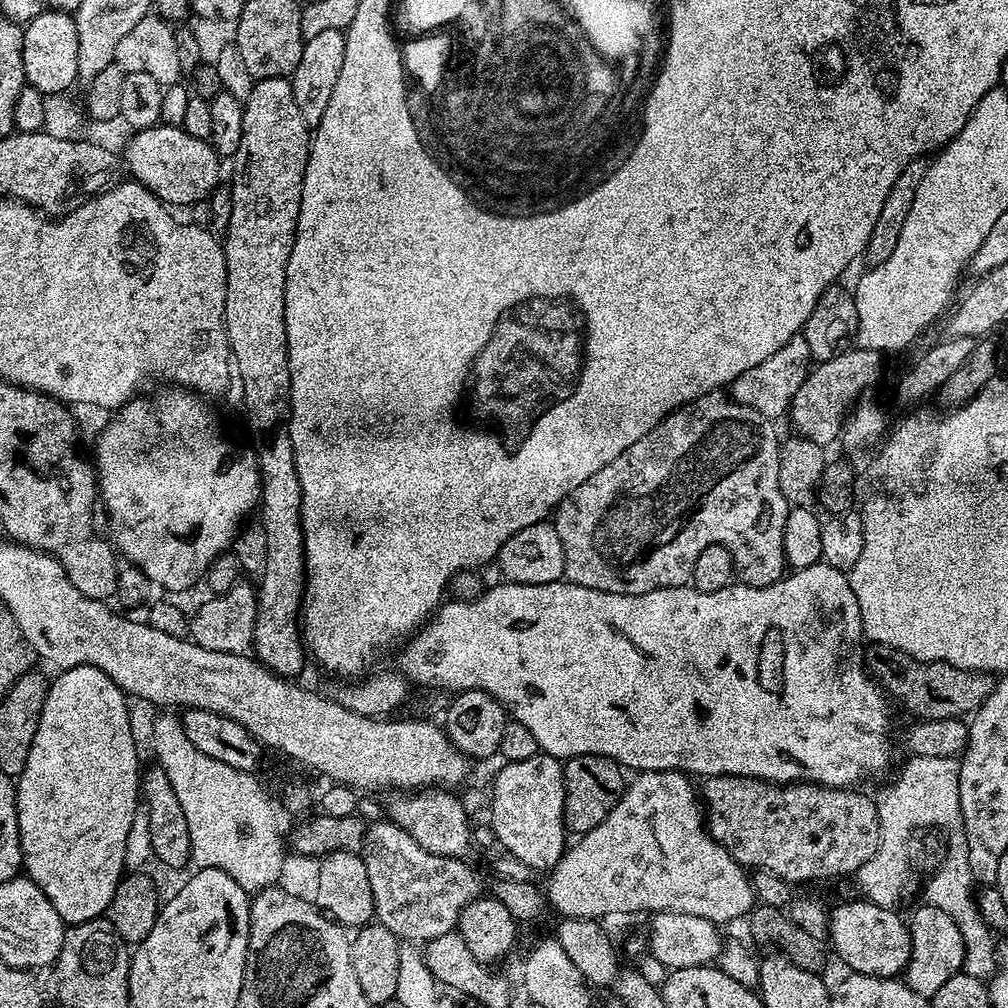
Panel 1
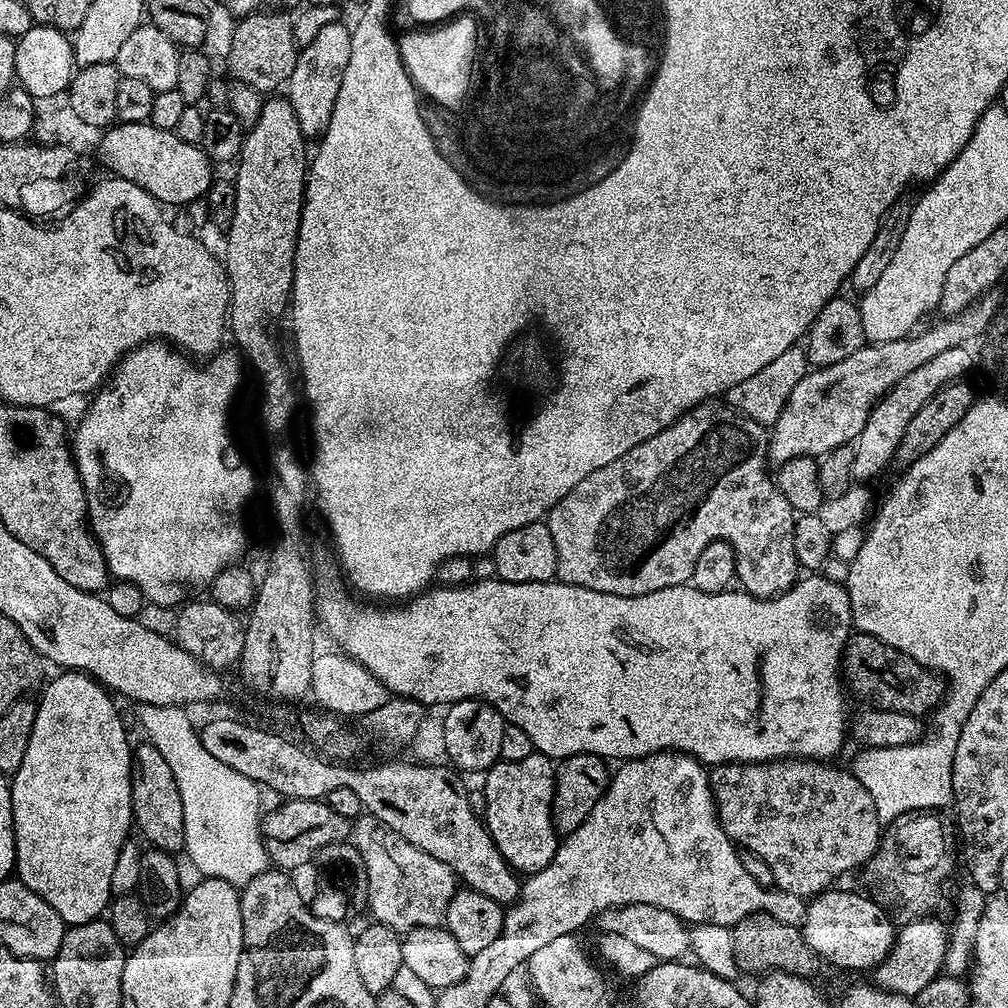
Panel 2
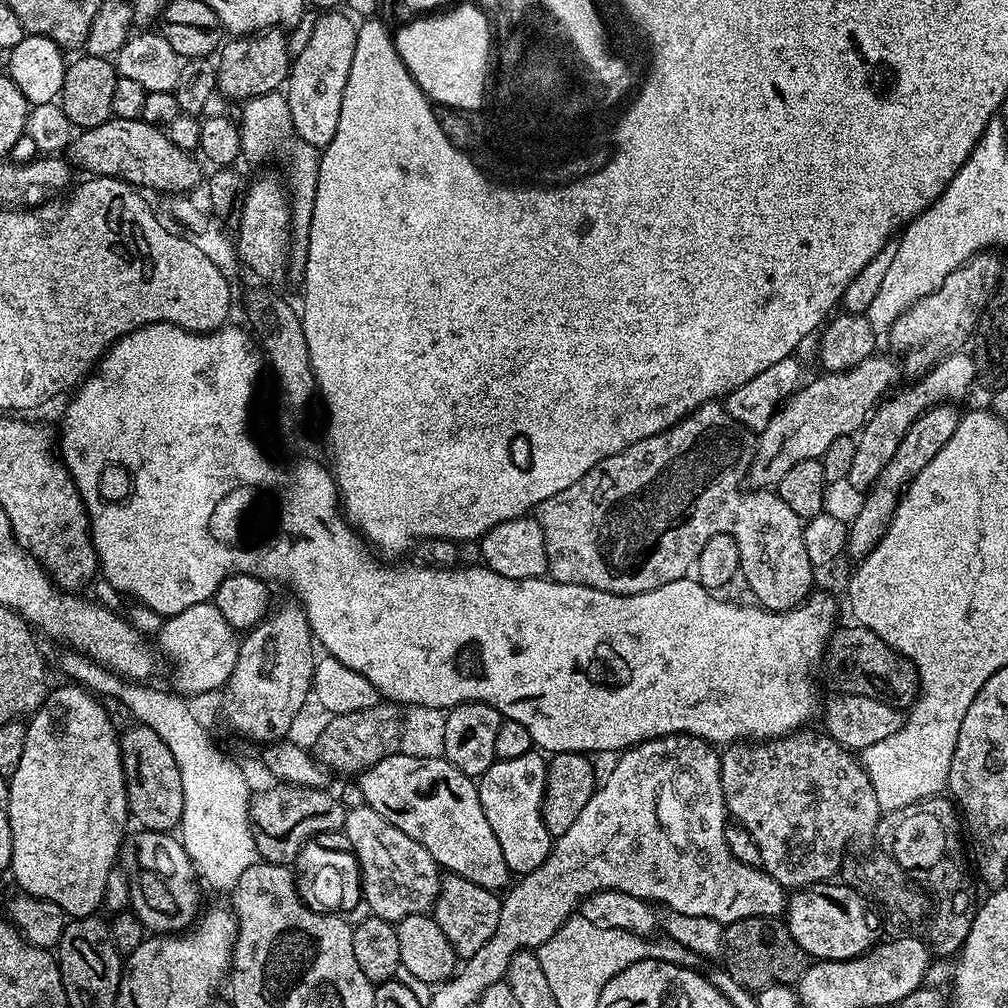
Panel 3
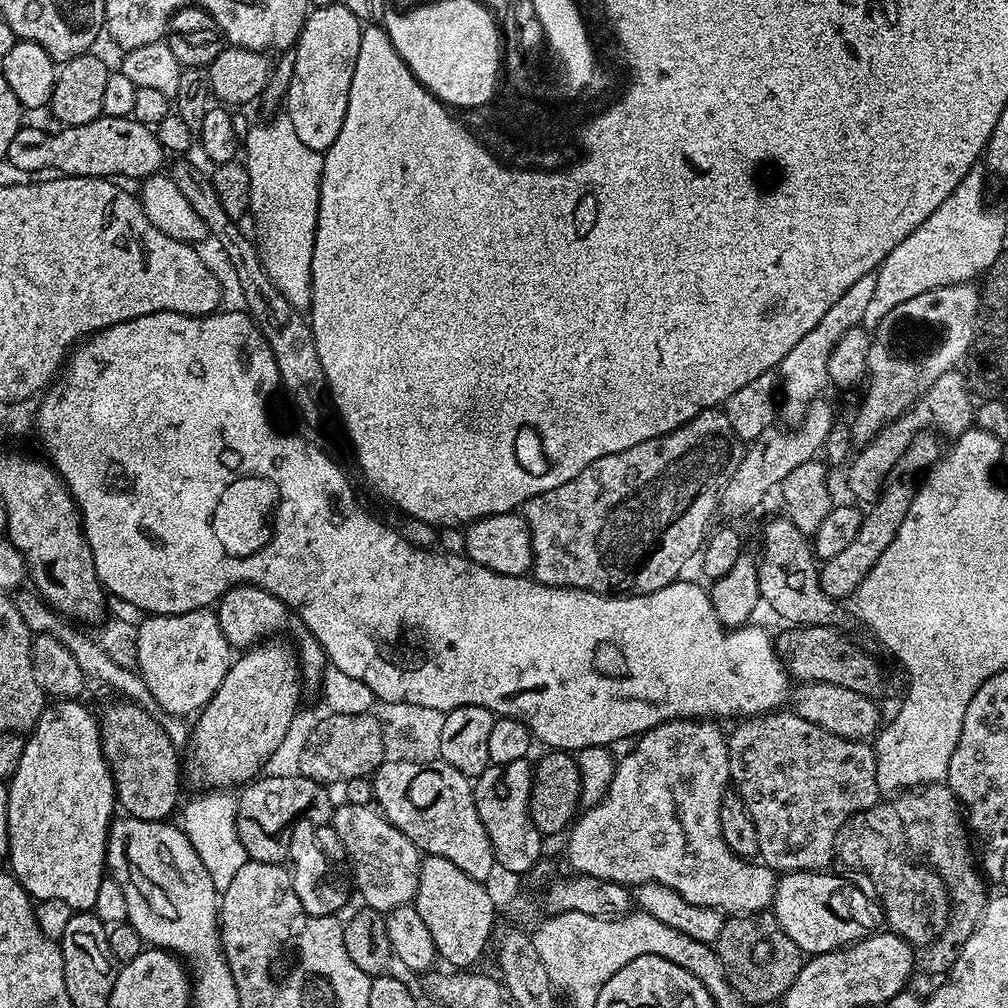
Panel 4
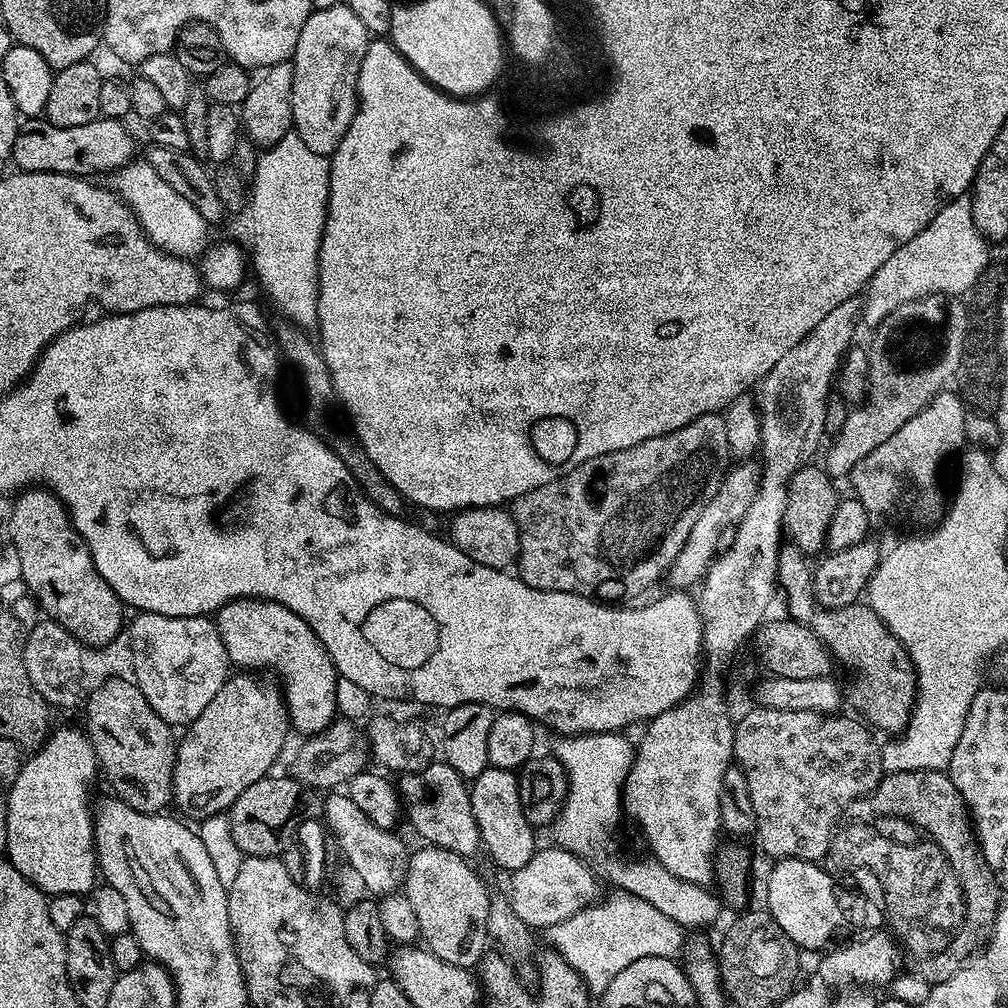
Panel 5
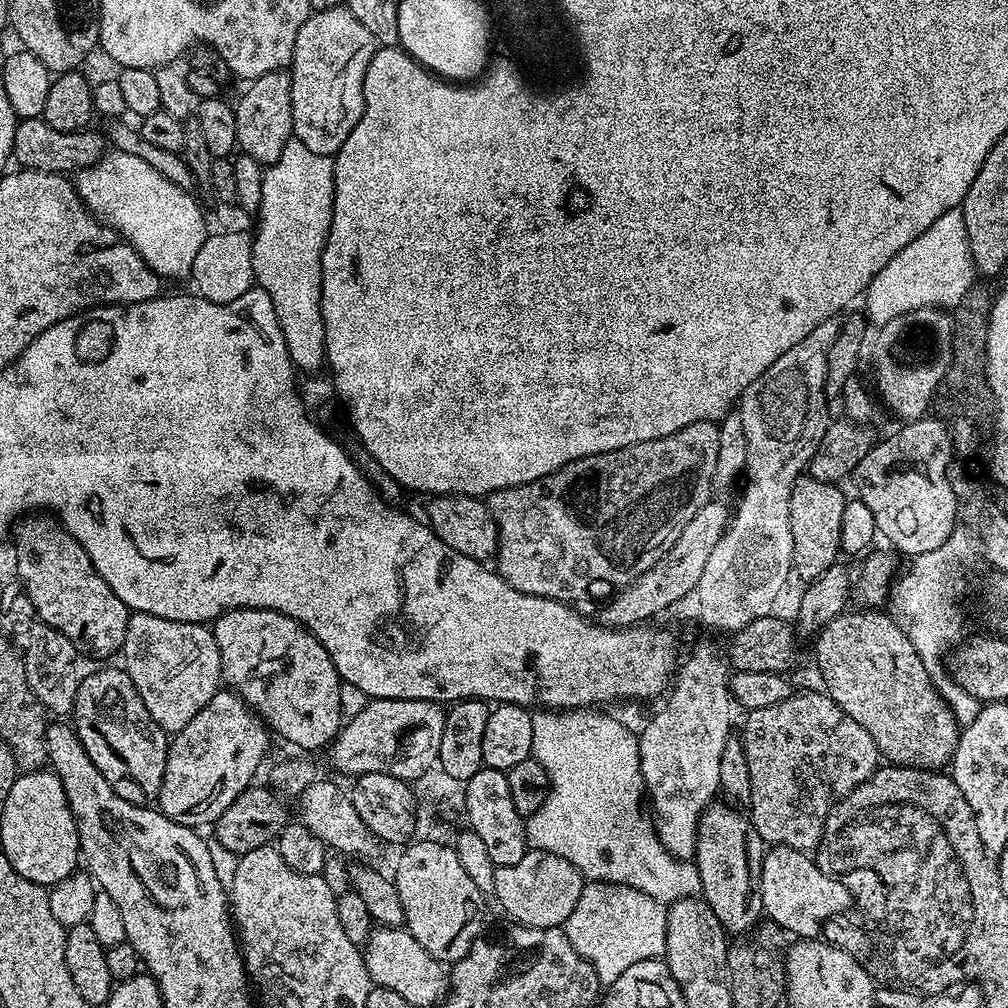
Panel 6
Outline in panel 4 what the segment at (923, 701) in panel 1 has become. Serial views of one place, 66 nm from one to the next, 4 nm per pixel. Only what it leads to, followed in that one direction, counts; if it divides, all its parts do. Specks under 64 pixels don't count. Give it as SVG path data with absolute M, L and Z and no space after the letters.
M814 624L792 626L779 637L775 637L776 651L779 652L789 677L796 682L830 682L834 686L846 686L854 694L875 697L884 688L884 668L863 648L848 636L843 636L836 626Z

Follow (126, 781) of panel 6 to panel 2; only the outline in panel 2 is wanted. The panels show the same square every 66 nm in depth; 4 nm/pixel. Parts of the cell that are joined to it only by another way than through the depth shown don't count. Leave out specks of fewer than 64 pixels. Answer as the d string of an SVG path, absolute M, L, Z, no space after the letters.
M147 742L135 745L132 753L132 818L137 829L144 831L144 836L161 852L179 853L184 847L184 815L182 814L182 794L178 790L178 782L174 782L174 770L170 770L170 762L162 758L156 747Z

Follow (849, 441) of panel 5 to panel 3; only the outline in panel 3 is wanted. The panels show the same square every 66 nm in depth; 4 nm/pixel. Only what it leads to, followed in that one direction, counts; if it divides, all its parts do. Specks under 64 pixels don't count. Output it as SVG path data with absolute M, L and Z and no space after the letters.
M992 250L977 252L975 256L971 256L966 264L963 264L958 270L954 270L946 278L946 282L942 282L942 286L938 286L936 292L926 294L922 298L918 298L918 302L914 302L907 308L904 313L899 316L892 327L887 329L886 336L892 344L912 344L912 349L904 356L904 364L902 360L902 372L908 378L919 378L925 372L930 371L936 365L936 361L941 360L944 356L948 356L951 352L963 349L965 347L964 339L969 339L970 333L980 323L980 314L984 311L988 304L988 298L996 291L996 281L1000 279L1001 257L996 257L997 253Z

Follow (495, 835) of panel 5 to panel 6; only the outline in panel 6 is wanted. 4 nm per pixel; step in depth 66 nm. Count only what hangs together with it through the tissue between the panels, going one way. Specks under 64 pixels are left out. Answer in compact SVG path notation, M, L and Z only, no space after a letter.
M482 767L474 778L470 778L465 786L463 815L468 815L467 827L478 838L482 838L490 858L497 868L514 866L514 862L522 862L522 858L530 850L528 829L525 817L514 810L514 798L510 798L510 782L505 773L493 768Z

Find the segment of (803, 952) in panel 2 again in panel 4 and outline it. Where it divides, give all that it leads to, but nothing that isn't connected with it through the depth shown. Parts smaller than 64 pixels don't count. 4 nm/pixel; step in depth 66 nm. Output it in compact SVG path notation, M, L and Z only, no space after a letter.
M765 910L762 912L745 913L725 919L722 934L714 945L719 958L722 959L722 966L726 970L726 978L738 994L749 1006L756 1004L772 1004L779 1001L788 991L790 986L798 978L805 962L804 953L800 947L782 930L775 913Z

